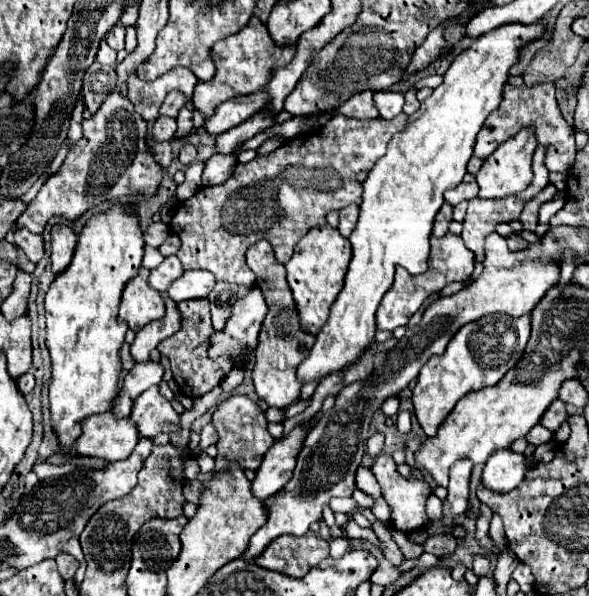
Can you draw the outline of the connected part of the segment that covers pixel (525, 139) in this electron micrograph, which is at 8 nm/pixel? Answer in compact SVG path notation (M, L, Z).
M521 128L521 132L517 132L513 138L505 140L505 144L501 144L493 156L489 156L481 170L477 172L477 184L479 184L479 198L505 198L511 194L521 192L523 188L527 188L533 182L533 170L531 170L531 162L533 162L533 154L537 148L537 138L533 128Z

